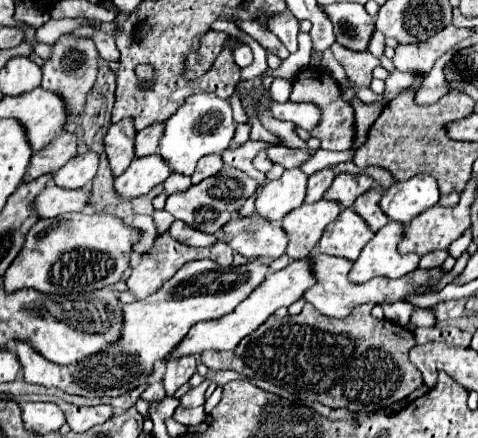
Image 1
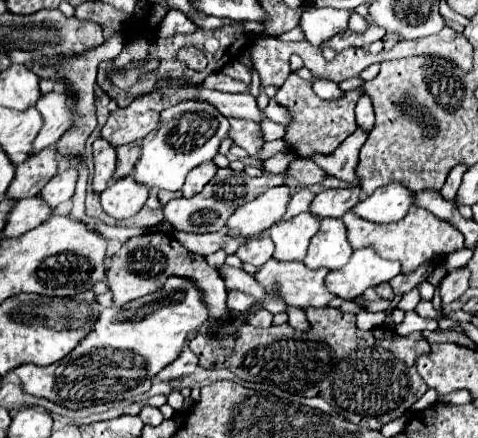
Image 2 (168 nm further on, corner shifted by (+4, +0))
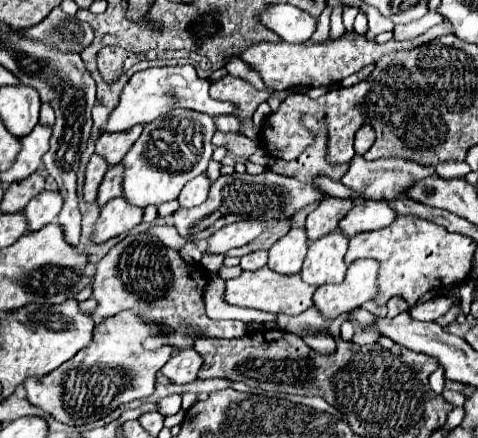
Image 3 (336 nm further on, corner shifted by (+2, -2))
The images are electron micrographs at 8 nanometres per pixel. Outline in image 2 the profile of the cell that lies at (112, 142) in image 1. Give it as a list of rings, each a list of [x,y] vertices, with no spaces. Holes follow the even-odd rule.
[[[96,138],[92,144],[94,148],[94,178],[92,178],[92,188],[96,192],[104,192],[110,182],[114,180],[114,168],[116,168],[116,148],[108,146],[104,138]]]

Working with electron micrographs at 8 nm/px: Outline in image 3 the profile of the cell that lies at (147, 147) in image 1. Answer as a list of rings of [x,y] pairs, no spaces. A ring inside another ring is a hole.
[[[118,164],[118,166],[108,168],[108,172],[104,174],[104,180],[102,180],[100,188],[98,188],[98,198],[96,198],[100,208],[104,204],[108,204],[110,200],[122,196],[122,172],[124,172],[122,164]]]

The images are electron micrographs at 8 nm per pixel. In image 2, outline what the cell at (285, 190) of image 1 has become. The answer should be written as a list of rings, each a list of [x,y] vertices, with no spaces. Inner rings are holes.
[[[274,186],[254,198],[252,202],[240,206],[226,222],[230,230],[240,230],[242,236],[260,236],[264,234],[272,224],[280,222],[286,214],[286,206],[292,198],[290,186]]]

